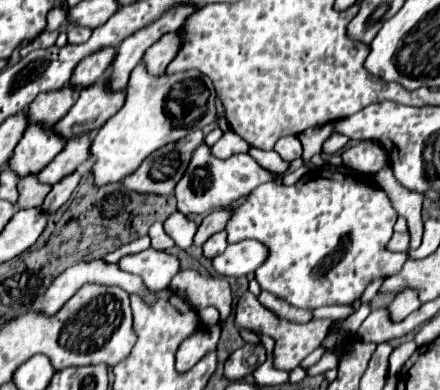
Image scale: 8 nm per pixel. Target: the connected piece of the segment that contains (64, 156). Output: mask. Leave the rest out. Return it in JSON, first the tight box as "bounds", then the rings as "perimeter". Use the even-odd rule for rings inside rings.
{"bounds":[40,132,92,184],"perimeter":[[[90,132],[84,134],[76,134],[76,138],[70,138],[64,146],[64,150],[40,172],[40,182],[46,184],[56,184],[60,178],[72,174],[76,170],[76,166],[80,166],[88,154],[88,146],[90,146],[92,138]]]}

